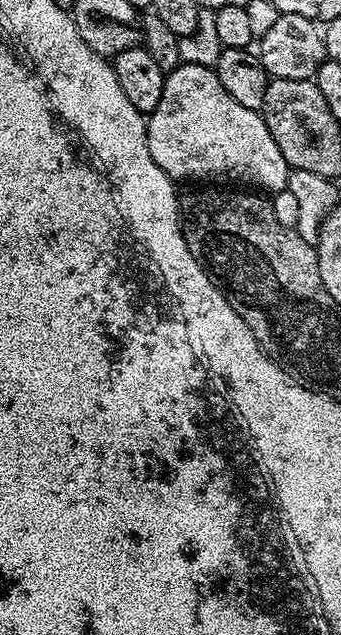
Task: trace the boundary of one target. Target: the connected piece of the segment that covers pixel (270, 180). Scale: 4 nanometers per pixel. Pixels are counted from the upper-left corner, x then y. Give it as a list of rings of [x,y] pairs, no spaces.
[[[181,63],[165,73],[165,78],[160,102],[156,102],[156,110],[146,120],[148,150],[160,170],[178,182],[219,176],[222,180],[239,180],[242,186],[255,184],[258,188],[267,188],[270,194],[288,188],[291,169],[268,126],[258,112],[240,106],[220,86],[213,67]]]

